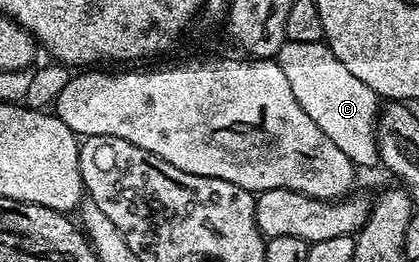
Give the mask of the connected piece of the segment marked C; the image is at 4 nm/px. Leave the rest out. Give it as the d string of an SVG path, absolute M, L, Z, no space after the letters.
M286 40L285 45L277 51L275 59L283 70L283 74L287 74L287 82L291 86L291 91L294 92L295 99L299 101L299 106L303 106L303 110L307 110L311 122L315 122L315 126L319 126L319 130L323 130L323 134L327 134L327 138L331 138L331 142L335 142L335 146L339 146L339 150L343 150L343 154L347 154L347 158L351 158L351 162L356 164L358 169L378 167L379 98L375 94L375 90L371 90L371 86L359 82L359 78L355 78L355 74L351 74L351 70L347 70L347 66L343 66L343 62L339 62L339 58L335 58L335 54L324 42Z

